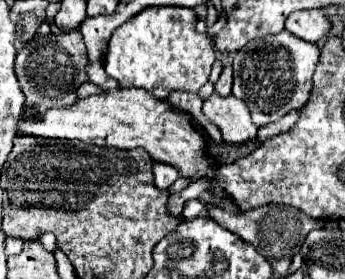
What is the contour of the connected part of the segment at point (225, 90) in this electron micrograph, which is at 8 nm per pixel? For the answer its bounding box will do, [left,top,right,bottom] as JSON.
[215,66,233,96]

